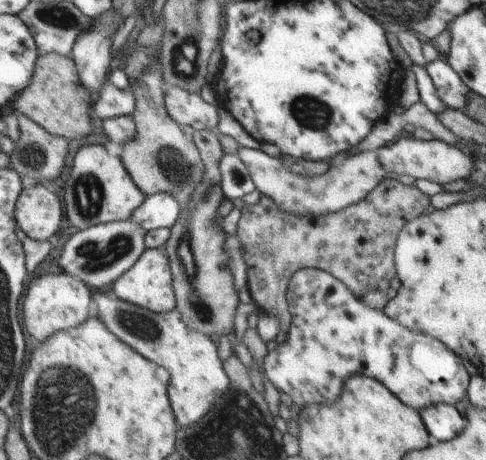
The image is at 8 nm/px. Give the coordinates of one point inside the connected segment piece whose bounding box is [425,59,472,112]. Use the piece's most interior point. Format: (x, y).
(450, 89)

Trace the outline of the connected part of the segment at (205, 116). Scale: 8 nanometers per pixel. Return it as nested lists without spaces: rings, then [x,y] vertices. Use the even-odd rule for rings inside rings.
[[[164,86],[164,100],[170,118],[180,126],[192,126],[195,131],[216,130],[219,105],[210,104],[199,94],[177,86]]]

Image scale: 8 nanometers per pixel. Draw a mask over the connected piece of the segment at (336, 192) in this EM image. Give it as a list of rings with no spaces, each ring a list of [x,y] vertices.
[[[239,146],[237,155],[246,165],[255,189],[275,205],[297,215],[327,215],[360,202],[385,179],[387,173],[377,151],[350,154],[340,168],[330,167],[323,175],[313,177],[296,173],[283,165],[280,159],[270,158],[261,149]]]

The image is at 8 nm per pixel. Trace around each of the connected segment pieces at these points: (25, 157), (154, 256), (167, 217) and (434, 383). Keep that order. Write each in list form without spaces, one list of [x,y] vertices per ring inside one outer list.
[[[16,114],[16,116],[20,129],[20,138],[10,156],[11,168],[30,183],[42,184],[46,180],[53,181],[64,168],[64,158],[66,158],[68,152],[69,141],[64,137],[50,134],[26,115]]]
[[[145,248],[138,260],[112,283],[112,292],[123,301],[155,313],[167,313],[176,308],[173,274],[166,251],[163,248]]]
[[[156,193],[130,215],[130,220],[140,225],[146,232],[166,227],[170,229],[181,213],[180,201],[170,193]]]
[[[314,267],[298,269],[290,279],[288,291],[292,315],[289,334],[283,344],[264,359],[266,376],[283,397],[290,401],[299,400],[305,405],[334,403],[344,381],[352,375],[376,379],[418,412],[432,405],[454,405],[467,395],[470,377],[453,350],[431,336],[404,328],[398,321],[388,318],[384,310],[365,305],[341,280],[336,280],[326,270]]]

